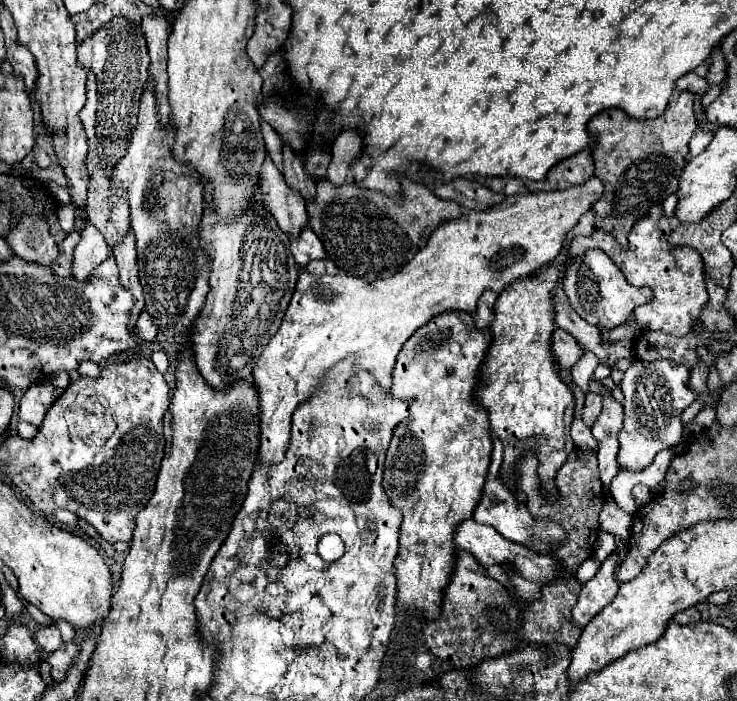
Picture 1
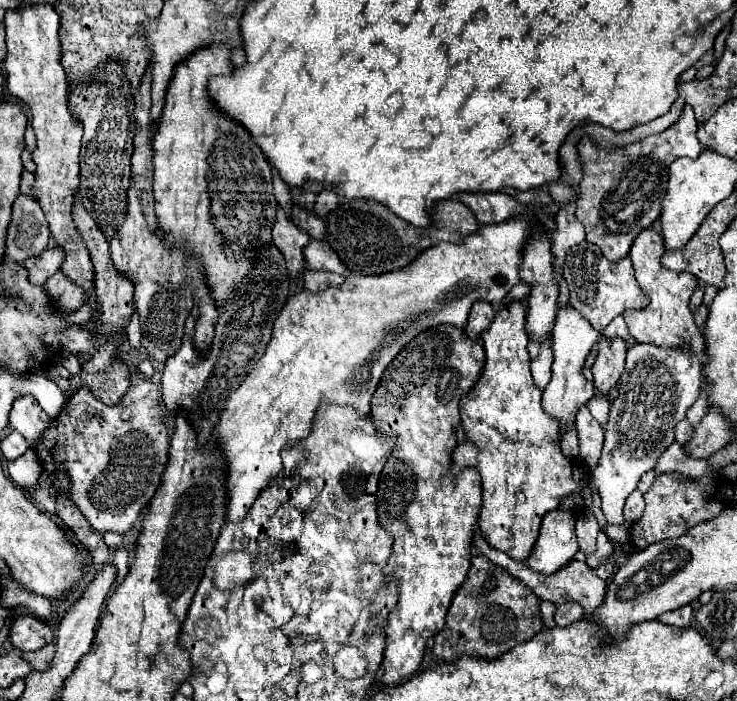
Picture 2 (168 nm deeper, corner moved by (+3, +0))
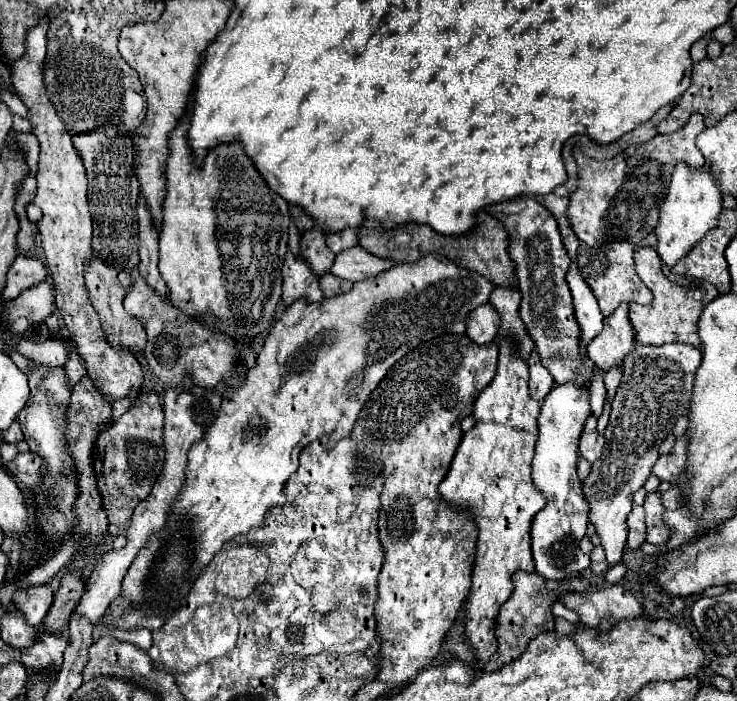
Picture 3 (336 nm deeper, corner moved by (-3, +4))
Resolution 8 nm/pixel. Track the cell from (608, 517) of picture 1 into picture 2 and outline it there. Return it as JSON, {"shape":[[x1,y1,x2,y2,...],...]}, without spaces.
{"shape":[[637,344,627,352,627,366,617,388,619,396,613,400,611,418,605,426,603,454,599,464,591,470,591,484,601,496,601,512,609,524,625,524,625,498,637,488,639,478,651,470,657,458,673,444,675,426,697,400,701,378,701,360,679,348]]}

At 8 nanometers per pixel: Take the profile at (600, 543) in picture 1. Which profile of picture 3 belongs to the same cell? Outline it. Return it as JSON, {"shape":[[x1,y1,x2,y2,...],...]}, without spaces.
{"shape":[[615,564,613,568,609,568,609,570,605,572,605,580,607,580,609,584,617,584,617,582,621,582,621,578,625,576,625,572,627,572,627,568,625,568,623,564]]}

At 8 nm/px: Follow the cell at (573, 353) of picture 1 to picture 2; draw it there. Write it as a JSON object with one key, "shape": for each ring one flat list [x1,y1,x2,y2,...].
{"shape":[[551,338,543,340,531,340,527,346,531,354,531,374,539,388,545,388,551,380,551,362,553,362,553,350,551,350]]}

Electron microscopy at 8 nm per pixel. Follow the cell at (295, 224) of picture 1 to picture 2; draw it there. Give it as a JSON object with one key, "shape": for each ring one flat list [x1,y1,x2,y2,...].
{"shape":[[277,208,277,218,273,224,273,244,283,252,291,276,307,270,301,250,309,242,311,238,305,234,305,230,299,230,299,226,291,218,287,218,283,208]]}

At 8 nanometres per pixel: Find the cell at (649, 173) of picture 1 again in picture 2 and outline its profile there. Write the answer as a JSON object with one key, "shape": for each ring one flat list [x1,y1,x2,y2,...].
{"shape":[[685,106,681,118,661,134,615,150,601,150,589,138,581,138,577,150,585,166,585,176,579,184,581,200,577,202,575,216,585,226,587,242,597,244,605,258,619,260,629,254,637,234,659,218,661,200,667,194,671,162,681,156,697,158,701,144,697,142,697,120,693,108]]}

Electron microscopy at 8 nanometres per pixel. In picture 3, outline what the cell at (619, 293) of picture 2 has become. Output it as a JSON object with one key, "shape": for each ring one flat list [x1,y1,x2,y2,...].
{"shape":[[613,242,613,244,601,244,593,248,581,248,577,252,575,262,581,268,583,278,591,286,599,308,605,316,609,316,621,302,637,302,637,304,649,304,653,300,651,290,641,282,641,278,635,274,633,266,633,252,635,246,631,242]]}

